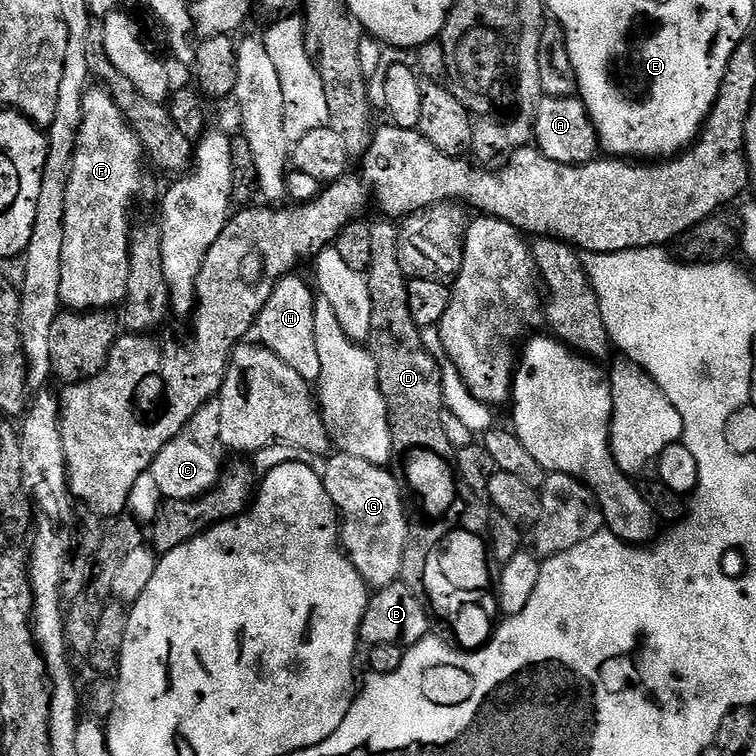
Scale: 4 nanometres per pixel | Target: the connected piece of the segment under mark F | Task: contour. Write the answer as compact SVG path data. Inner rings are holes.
M103 86L89 87L82 98L82 116L80 118L80 129L76 135L76 149L72 155L72 168L69 170L68 181L66 182L66 210L64 211L64 237L62 238L62 286L60 287L60 303L65 309L74 312L94 312L97 310L112 310L112 307L123 305L128 298L128 283L130 282L130 246L128 245L128 237L130 235L130 223L128 224L128 211L132 208L132 203L136 200L136 195L144 188L144 164L146 168L146 157L144 155L144 147L140 144L140 140L137 138L134 130L124 120L124 115L118 110L118 106L114 102L114 98L108 93Z

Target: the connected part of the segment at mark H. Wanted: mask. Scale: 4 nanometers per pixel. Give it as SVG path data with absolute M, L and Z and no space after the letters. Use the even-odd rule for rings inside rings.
M300 274L283 276L274 288L274 294L266 302L254 325L255 335L263 347L269 348L290 370L302 374L302 378L309 382L319 381L322 361L318 356L318 342L314 338L314 312L317 297L314 288L300 277Z

